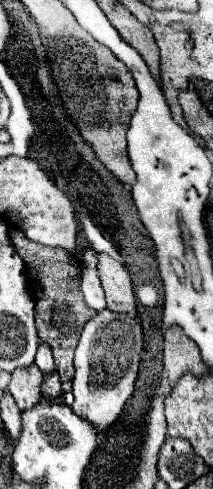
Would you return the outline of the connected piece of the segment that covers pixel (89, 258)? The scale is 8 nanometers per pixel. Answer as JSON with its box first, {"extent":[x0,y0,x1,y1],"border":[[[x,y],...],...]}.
{"extent":[81,250,105,312],"border":[[[87,250],[83,254],[83,282],[81,282],[81,290],[85,296],[85,302],[95,308],[97,312],[101,312],[105,308],[105,296],[103,296],[103,288],[101,288],[101,280],[97,274],[97,264],[95,264],[95,250]]]}

